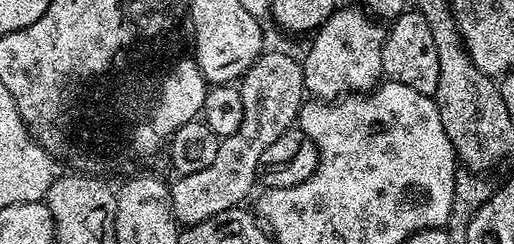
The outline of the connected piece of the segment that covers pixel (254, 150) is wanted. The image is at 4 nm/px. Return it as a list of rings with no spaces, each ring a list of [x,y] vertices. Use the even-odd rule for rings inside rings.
[[[265,51],[250,65],[238,81],[240,97],[242,98],[242,122],[234,134],[223,137],[218,146],[218,155],[214,157],[211,166],[206,166],[206,170],[198,170],[198,174],[186,174],[176,176],[170,184],[170,204],[172,205],[172,218],[177,225],[187,226],[206,222],[206,218],[214,218],[214,214],[222,214],[226,210],[235,208],[245,203],[248,191],[252,187],[257,187],[258,173],[260,171],[260,159],[278,138],[288,128],[297,123],[300,115],[300,106],[305,103],[306,93],[304,90],[304,69],[301,61],[292,56],[287,56],[284,52]]]

